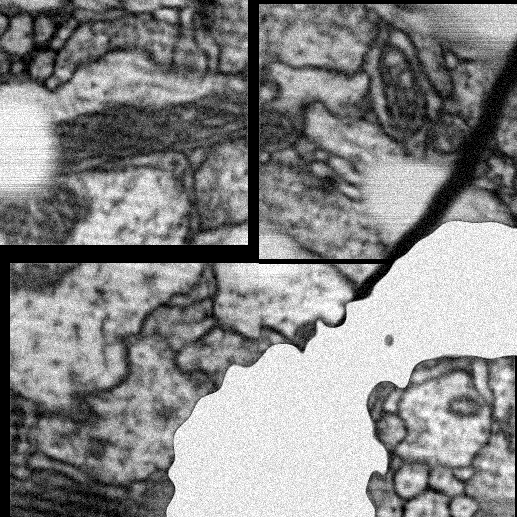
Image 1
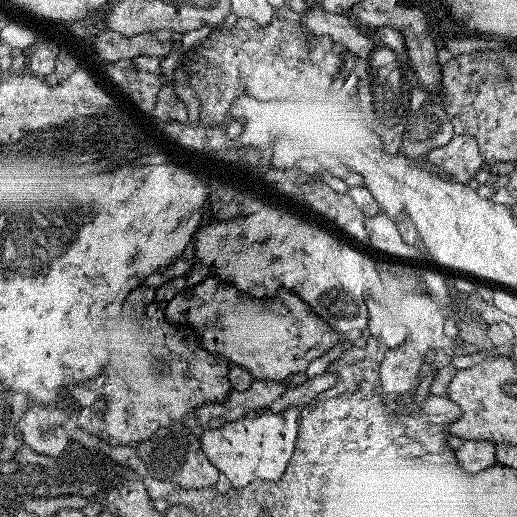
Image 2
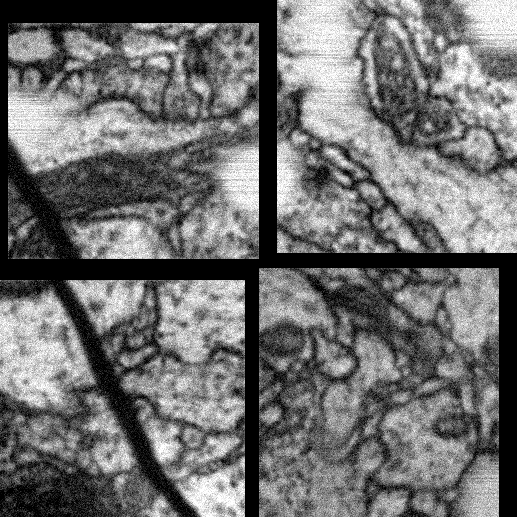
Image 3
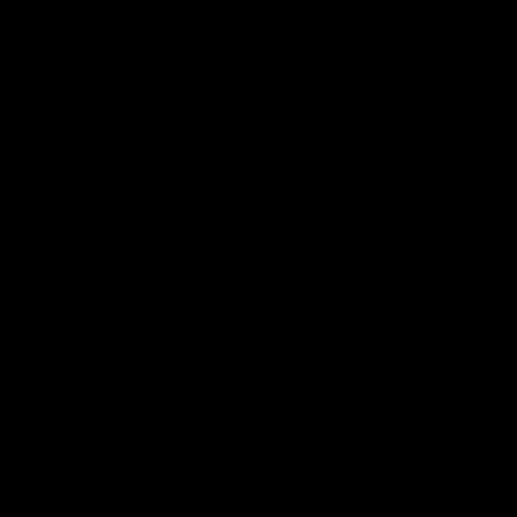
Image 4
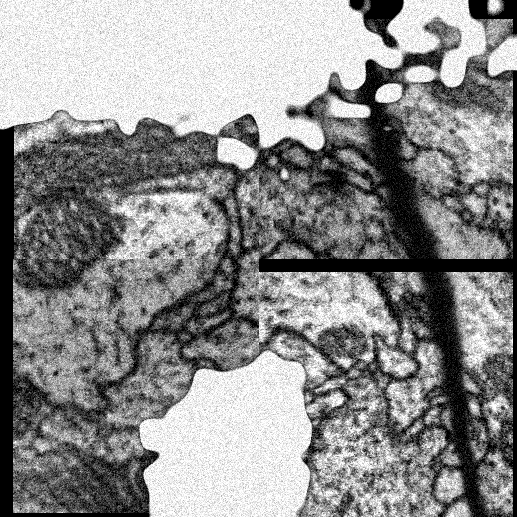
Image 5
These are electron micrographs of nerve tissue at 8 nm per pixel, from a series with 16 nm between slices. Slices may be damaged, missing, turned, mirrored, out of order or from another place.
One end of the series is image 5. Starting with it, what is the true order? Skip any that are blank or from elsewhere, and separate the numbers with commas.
5, 3, 1, 2

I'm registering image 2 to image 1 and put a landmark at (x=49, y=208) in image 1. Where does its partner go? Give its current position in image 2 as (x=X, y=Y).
(x=52, y=215)

